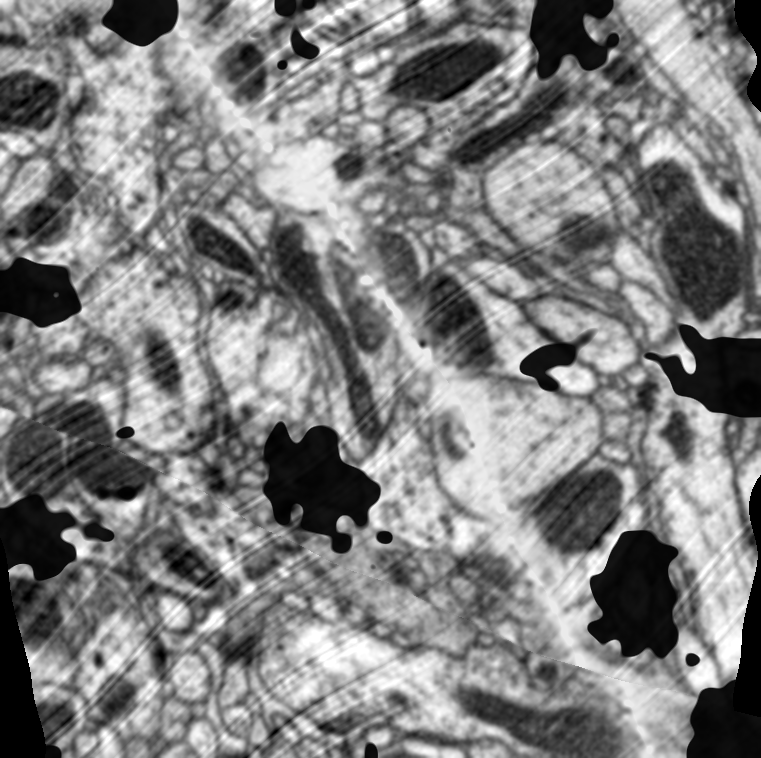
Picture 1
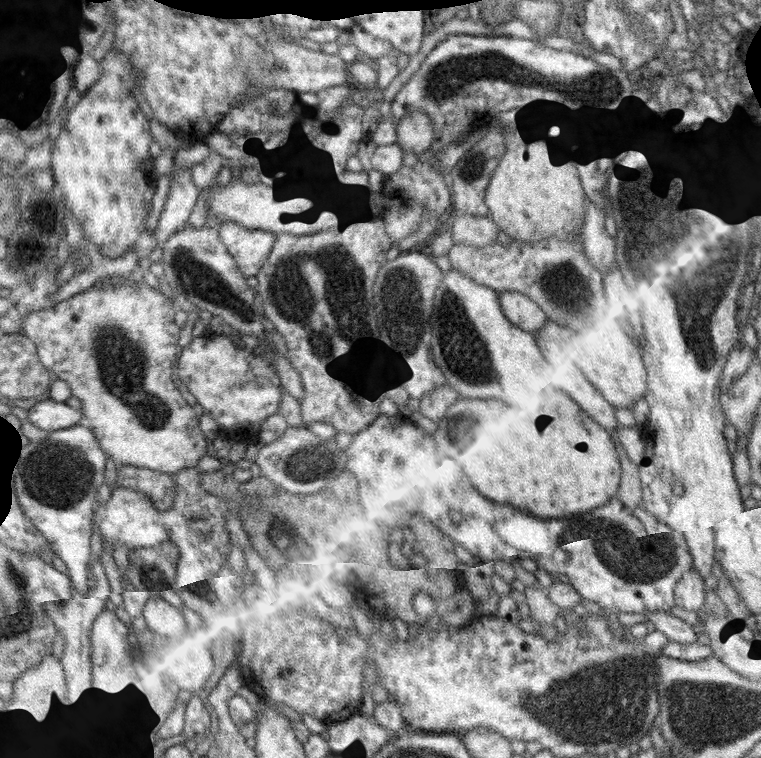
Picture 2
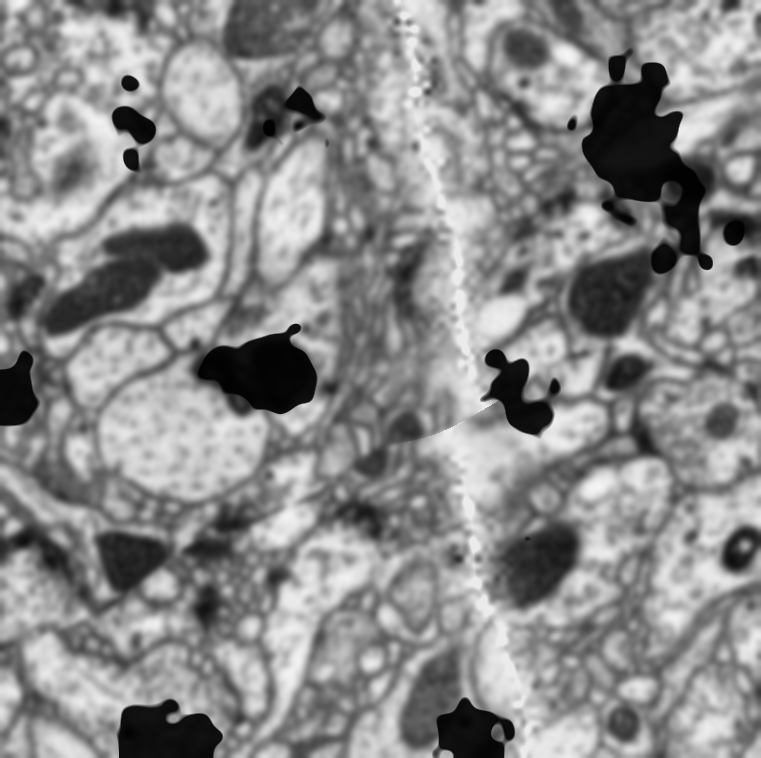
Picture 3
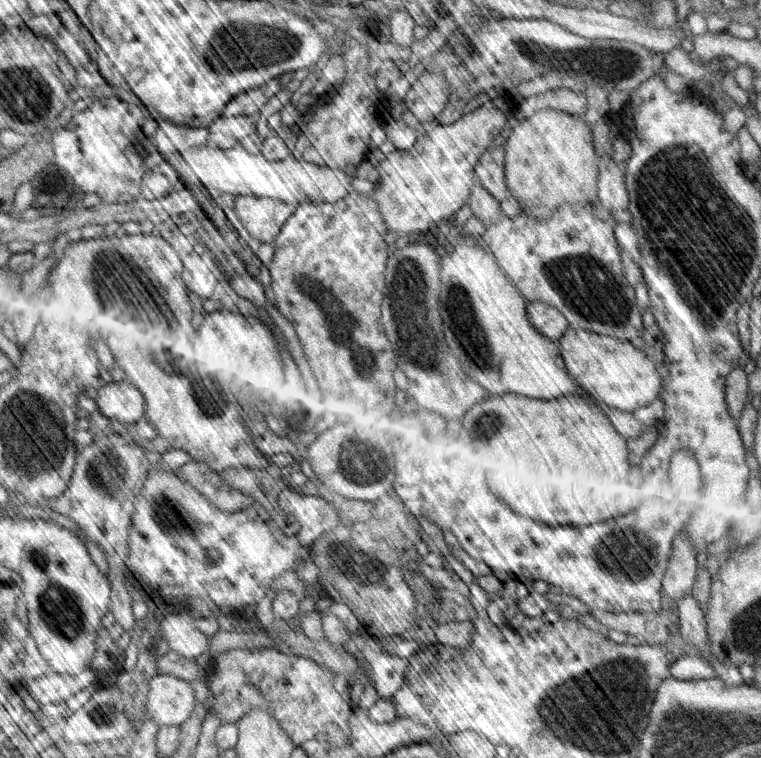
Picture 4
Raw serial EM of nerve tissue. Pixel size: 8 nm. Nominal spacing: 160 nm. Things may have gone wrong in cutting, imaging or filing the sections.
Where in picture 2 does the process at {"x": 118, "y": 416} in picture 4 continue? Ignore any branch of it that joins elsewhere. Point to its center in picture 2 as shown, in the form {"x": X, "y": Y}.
{"x": 49, "y": 415}

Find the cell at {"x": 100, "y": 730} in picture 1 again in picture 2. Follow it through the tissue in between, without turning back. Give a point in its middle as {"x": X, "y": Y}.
{"x": 34, "y": 594}

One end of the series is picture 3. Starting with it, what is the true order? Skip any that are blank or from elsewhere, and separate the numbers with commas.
3, 4, 2, 1

